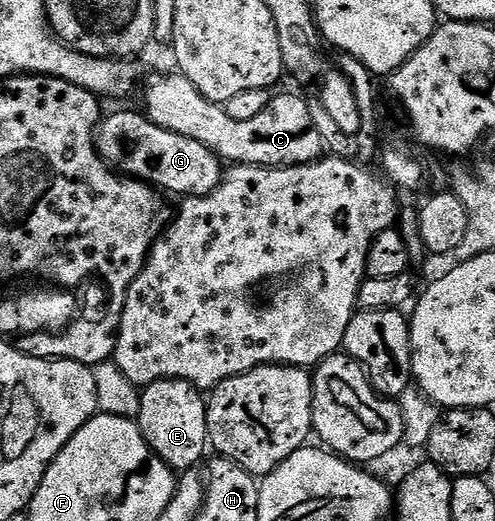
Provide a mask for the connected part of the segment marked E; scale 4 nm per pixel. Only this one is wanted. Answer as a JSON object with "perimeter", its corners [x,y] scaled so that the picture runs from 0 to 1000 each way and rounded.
{"perimeter":[[[333,727],[311,731],[283,752],[285,789],[279,797],[283,823],[289,825],[301,858],[343,900],[376,904],[404,889],[410,868],[420,868],[418,770],[412,756],[380,731]]]}

